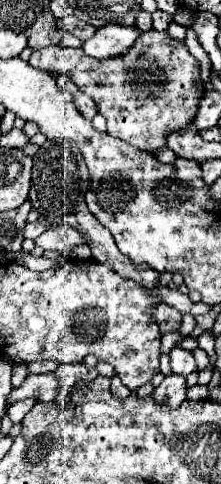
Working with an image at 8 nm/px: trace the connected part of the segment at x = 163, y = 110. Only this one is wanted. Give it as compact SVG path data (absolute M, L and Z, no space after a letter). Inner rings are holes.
M167 30L141 32L125 54L105 60L89 58L81 48L47 46L35 50L29 64L49 74L71 76L79 90L89 94L99 112L107 118L107 134L145 152L167 148L167 136L193 122L205 92L199 76L199 62L189 54L187 46L171 38Z

